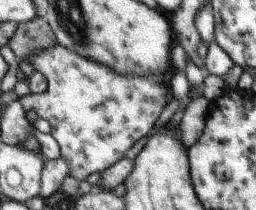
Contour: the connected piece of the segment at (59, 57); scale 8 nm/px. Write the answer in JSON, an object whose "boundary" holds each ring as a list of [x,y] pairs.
{"boundary":[[[54,44],[47,49],[32,55],[28,61],[34,71],[40,71],[48,81],[48,88],[43,93],[30,93],[20,98],[24,110],[45,118],[54,138],[60,143],[64,157],[69,160],[71,175],[80,182],[85,182],[92,172],[104,172],[118,160],[126,156],[126,152],[146,137],[162,116],[166,104],[172,97],[169,79],[162,73],[157,75],[134,76],[117,73],[113,68],[100,64],[97,60],[86,58],[79,52],[72,52],[64,45]]]}

